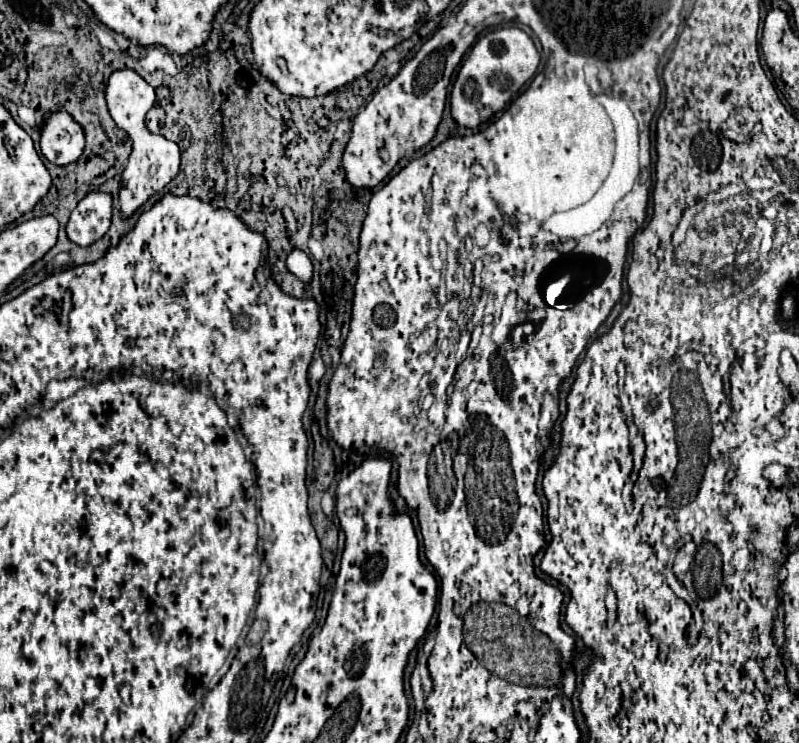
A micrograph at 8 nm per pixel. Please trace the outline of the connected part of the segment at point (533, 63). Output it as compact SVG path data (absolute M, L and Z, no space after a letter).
M500 28L482 36L474 48L470 50L468 58L464 60L456 82L454 82L454 96L450 94L450 108L452 118L464 128L476 128L482 124L480 110L490 106L494 112L508 106L512 98L518 96L522 86L536 74L540 64L540 54L532 42L532 38L516 28Z

